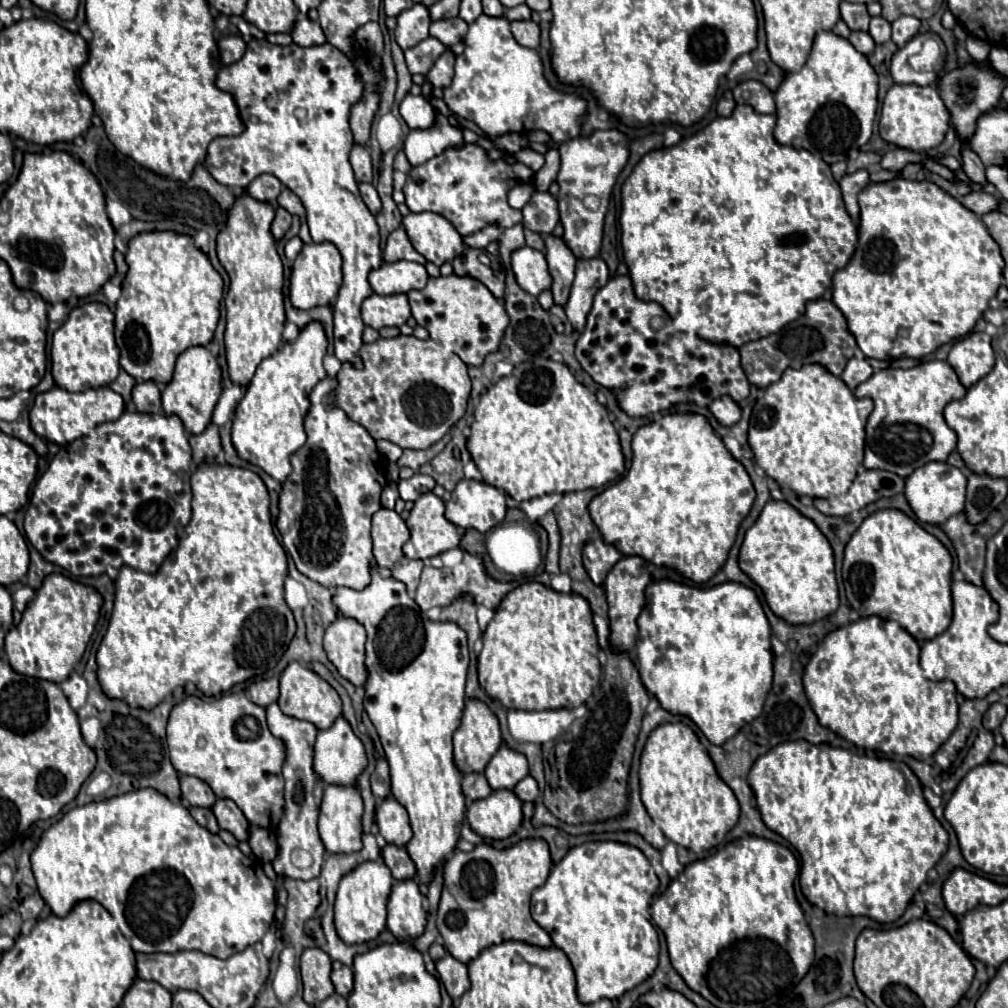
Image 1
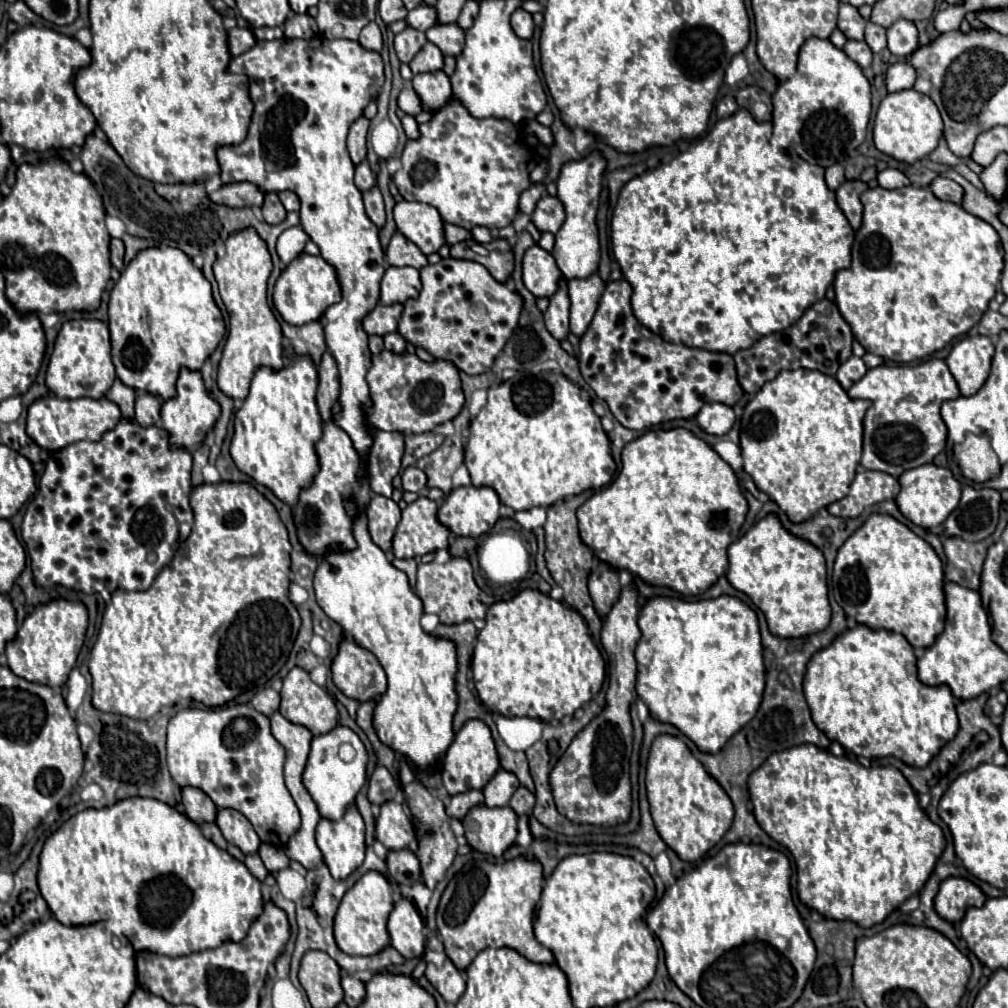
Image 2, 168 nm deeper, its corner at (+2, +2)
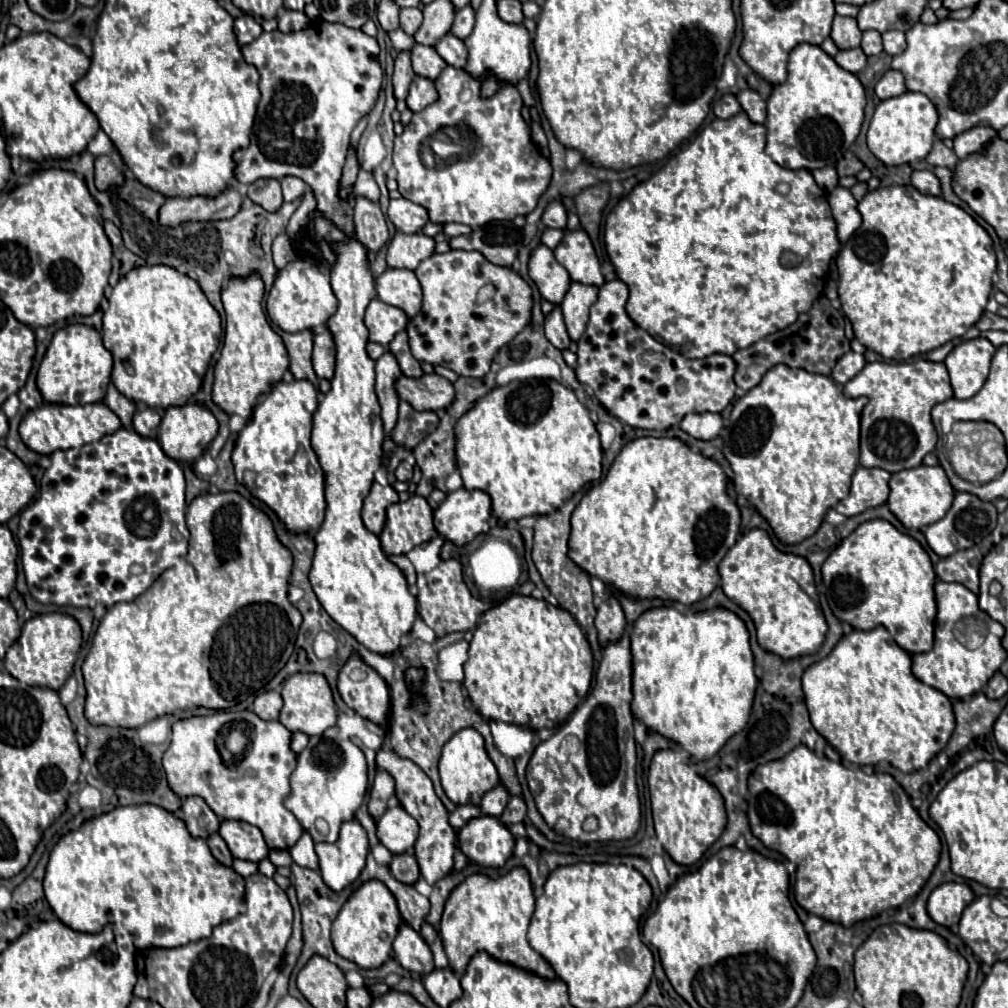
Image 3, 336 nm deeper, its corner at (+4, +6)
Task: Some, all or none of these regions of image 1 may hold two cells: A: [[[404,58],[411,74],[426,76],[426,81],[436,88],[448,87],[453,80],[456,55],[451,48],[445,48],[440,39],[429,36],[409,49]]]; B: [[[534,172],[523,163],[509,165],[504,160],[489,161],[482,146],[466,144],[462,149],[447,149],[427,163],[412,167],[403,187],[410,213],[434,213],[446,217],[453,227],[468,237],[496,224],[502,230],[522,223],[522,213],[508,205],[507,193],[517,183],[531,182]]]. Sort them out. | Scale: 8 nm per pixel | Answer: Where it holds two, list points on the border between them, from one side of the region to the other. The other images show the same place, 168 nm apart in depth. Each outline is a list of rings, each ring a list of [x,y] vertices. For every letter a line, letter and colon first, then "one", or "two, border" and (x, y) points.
A: two, border (446, 48), (434, 61), (426, 75)
B: one

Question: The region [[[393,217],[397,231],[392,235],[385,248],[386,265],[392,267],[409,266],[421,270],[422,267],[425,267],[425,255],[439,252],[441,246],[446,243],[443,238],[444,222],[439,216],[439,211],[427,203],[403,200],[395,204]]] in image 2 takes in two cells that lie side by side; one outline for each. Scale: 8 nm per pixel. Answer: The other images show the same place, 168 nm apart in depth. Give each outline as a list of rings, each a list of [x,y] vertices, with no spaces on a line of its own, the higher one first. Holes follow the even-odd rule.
[[[403,200],[395,204],[393,217],[397,230],[415,243],[424,255],[439,252],[446,243],[443,238],[444,222],[432,205]]]
[[[400,231],[392,235],[385,248],[385,261],[387,266],[412,267],[421,270],[425,267],[425,255],[415,243],[405,238]]]

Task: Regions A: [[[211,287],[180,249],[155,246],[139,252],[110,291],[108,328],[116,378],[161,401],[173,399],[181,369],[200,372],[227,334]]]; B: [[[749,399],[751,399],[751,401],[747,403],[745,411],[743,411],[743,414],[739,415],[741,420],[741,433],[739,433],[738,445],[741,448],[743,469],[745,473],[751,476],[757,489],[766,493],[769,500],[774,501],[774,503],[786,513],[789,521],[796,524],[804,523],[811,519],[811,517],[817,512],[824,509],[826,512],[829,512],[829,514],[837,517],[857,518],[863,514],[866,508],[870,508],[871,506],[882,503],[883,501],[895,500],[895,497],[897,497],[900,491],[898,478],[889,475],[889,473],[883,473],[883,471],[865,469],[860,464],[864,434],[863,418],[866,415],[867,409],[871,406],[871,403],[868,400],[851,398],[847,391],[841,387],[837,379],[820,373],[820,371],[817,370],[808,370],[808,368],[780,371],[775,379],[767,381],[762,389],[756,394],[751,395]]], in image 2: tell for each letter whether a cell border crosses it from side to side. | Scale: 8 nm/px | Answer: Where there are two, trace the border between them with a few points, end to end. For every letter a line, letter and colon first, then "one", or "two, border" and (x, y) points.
A: one
B: two, border (860, 464), (856, 467), (847, 494), (825, 509)

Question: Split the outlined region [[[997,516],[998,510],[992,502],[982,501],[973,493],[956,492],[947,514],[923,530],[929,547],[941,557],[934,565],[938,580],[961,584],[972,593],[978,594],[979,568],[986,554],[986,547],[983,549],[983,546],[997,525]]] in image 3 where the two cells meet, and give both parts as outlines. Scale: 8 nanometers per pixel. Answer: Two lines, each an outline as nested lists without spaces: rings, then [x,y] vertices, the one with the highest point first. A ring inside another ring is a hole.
[[[960,491],[956,492],[953,505],[950,506],[947,514],[932,525],[924,527],[923,532],[929,547],[939,557],[953,556],[953,553],[961,552],[982,540],[989,539],[991,531],[997,525],[997,516],[998,510],[992,502],[982,501],[973,493]]]
[[[985,540],[978,542],[953,556],[942,557],[934,571],[936,578],[945,582],[955,582],[963,585],[972,593],[978,594],[980,588],[979,568],[986,554]]]

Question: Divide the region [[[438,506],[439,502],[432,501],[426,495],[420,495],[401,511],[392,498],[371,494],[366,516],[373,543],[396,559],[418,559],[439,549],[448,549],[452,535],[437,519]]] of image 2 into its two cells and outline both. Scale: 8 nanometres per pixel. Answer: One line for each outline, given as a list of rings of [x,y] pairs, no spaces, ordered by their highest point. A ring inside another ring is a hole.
[[[371,494],[366,507],[366,516],[373,543],[382,551],[391,553],[393,535],[402,517],[399,505],[390,497]]]
[[[420,495],[402,511],[392,540],[391,557],[420,558],[439,549],[448,549],[452,535],[437,519],[439,502]]]

